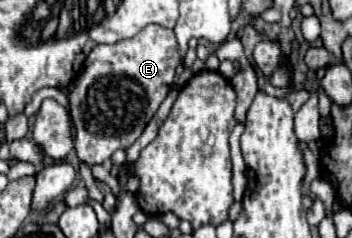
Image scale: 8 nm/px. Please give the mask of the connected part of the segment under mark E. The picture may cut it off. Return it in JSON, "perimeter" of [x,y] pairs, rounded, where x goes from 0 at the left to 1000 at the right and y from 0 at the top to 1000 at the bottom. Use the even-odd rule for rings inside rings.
{"perimeter":[[[418,105],[389,155],[321,189],[270,189],[213,332],[207,382],[190,399],[224,676],[253,702],[287,693],[332,626],[372,618],[491,366],[509,265],[514,223],[491,122],[457,105]]]}

